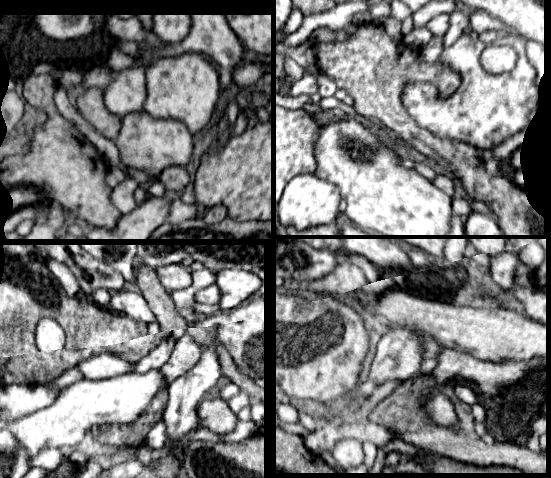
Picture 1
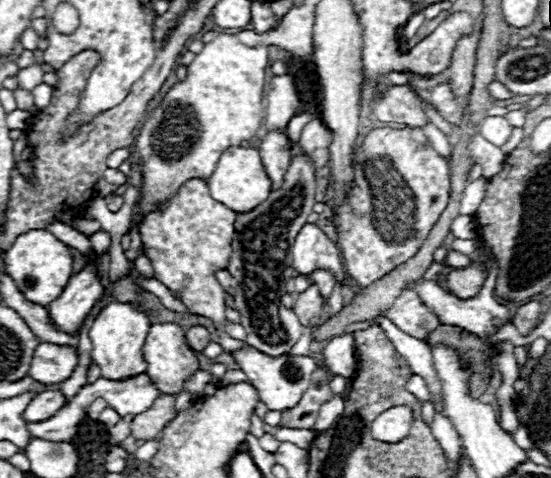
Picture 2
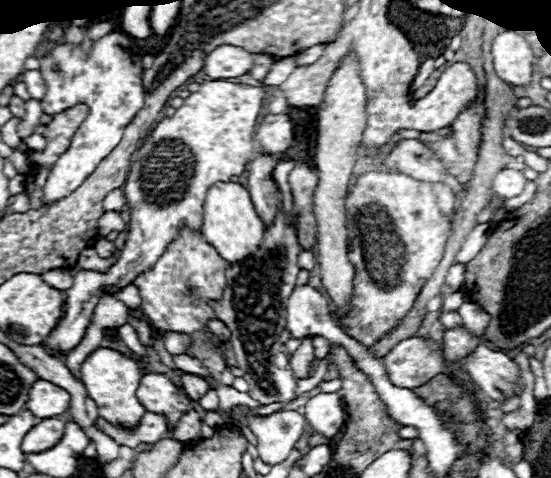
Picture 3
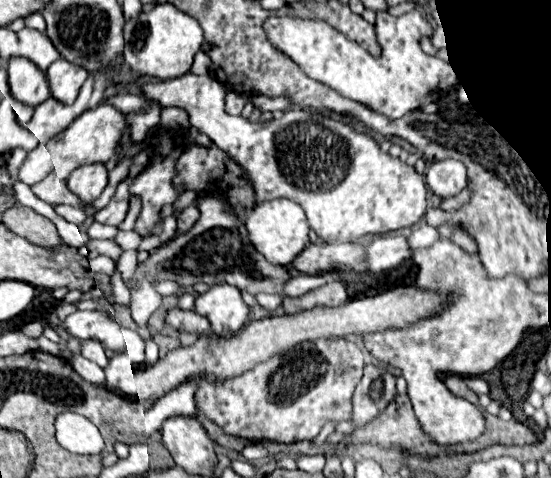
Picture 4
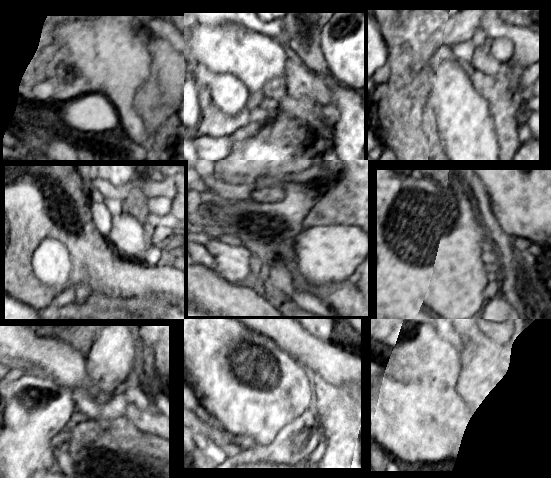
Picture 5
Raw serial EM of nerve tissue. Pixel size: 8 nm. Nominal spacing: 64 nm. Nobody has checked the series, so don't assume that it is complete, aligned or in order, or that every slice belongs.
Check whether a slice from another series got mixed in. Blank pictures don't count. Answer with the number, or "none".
none

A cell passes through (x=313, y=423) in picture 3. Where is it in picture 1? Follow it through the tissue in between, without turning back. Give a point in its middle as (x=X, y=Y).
(x=133, y=304)

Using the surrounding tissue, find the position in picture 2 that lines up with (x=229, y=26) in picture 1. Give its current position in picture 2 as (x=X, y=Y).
(x=56, y=298)

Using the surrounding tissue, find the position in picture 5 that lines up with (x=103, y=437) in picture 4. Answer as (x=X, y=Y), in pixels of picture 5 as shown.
(x=72, y=279)

